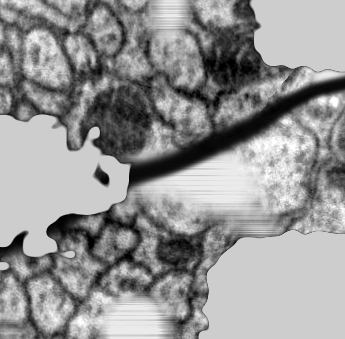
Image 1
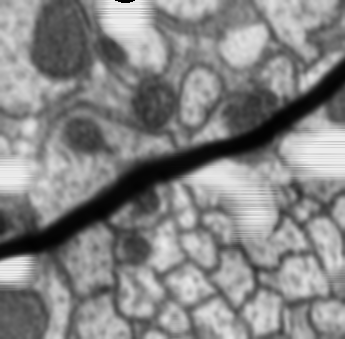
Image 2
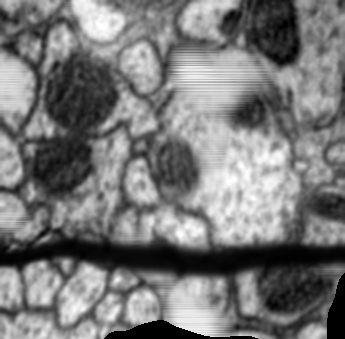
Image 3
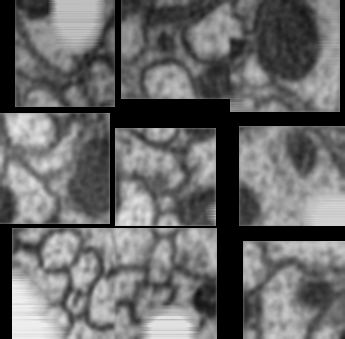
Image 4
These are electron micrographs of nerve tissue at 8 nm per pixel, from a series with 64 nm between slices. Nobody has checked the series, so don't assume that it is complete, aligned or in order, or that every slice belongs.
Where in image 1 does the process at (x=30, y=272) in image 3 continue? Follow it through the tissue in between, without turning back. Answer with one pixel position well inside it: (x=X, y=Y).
(x=49, y=305)

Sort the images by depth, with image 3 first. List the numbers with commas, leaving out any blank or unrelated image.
3, 2, 4, 1

